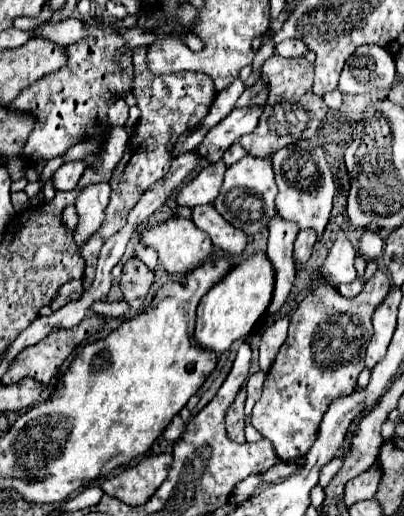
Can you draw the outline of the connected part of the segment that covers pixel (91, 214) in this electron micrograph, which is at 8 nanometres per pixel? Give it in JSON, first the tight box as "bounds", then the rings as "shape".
{"bounds":[75,183,111,247],"shape":[[[97,183],[85,187],[77,197],[75,203],[79,213],[79,223],[75,229],[77,247],[83,247],[83,243],[87,243],[87,239],[91,239],[91,235],[101,227],[109,203],[109,195],[111,195],[109,183]]]}

